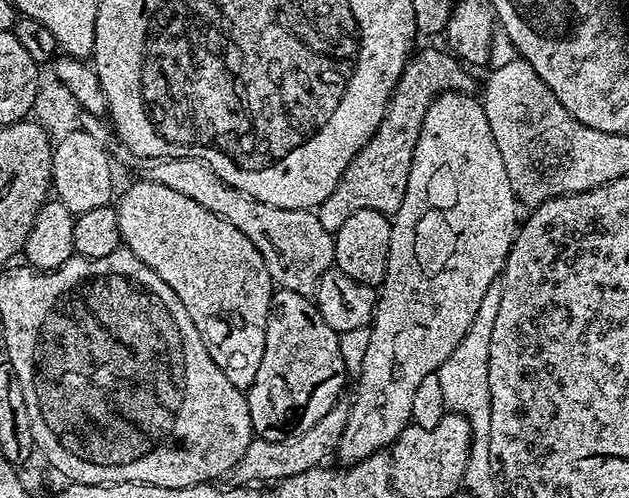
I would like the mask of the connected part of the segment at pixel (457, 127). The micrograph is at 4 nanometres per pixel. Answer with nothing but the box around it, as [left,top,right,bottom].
[336,91,520,466]

